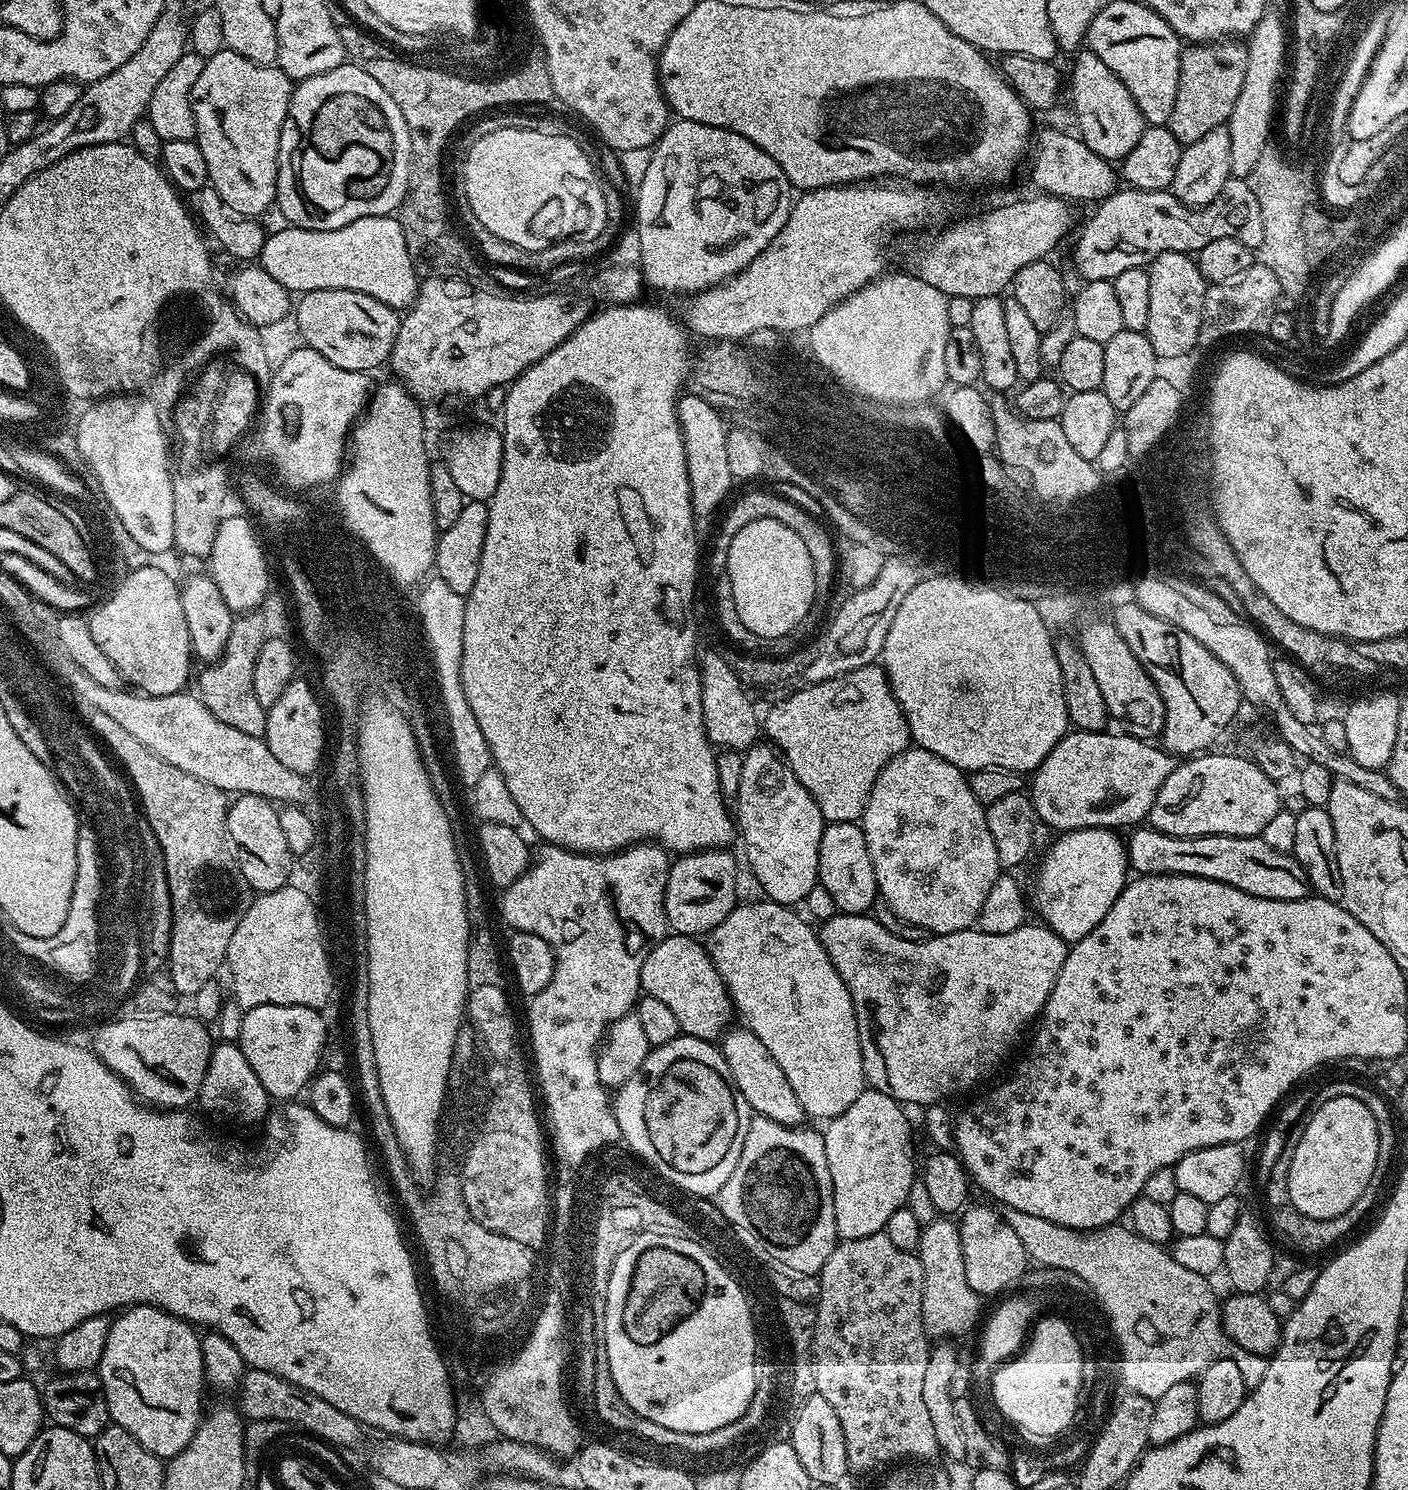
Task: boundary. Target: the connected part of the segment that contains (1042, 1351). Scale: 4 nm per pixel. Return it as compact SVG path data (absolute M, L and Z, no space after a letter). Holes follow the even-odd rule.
M1056 1316L1037 1319L1018 1354L1000 1364L991 1375L990 1386L997 1410L1008 1416L1010 1423L1020 1428L1040 1428L1044 1436L1066 1431L1080 1404L1079 1392L1086 1379L1084 1365L1086 1359L1080 1351L1077 1333L1066 1321ZM1047 1392L1056 1392L1056 1396L1047 1396ZM1020 1412L1029 1412L1032 1416L1020 1416Z

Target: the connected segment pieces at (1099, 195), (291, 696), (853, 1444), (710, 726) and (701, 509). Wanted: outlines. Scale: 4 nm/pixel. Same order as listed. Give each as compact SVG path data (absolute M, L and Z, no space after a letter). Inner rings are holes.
M1044 128L1035 133L1032 158L1033 189L1050 196L1059 196L1069 202L1092 200L1099 202L1111 196L1118 188L1118 172L1113 161L1103 160L1079 135L1067 136L1056 128ZM1117 180L1117 184L1116 184Z
M294 678L282 690L278 702L267 708L266 730L263 740L268 744L274 757L289 770L312 774L324 756L324 712L312 693L312 688L301 678Z
M885 1232L870 1234L870 1238L854 1238L853 1240L840 1240L836 1249L826 1258L820 1267L820 1299L815 1301L816 1321L813 1326L812 1338L812 1366L816 1392L826 1402L830 1402L834 1414L838 1414L838 1422L842 1422L842 1438L846 1438L846 1458L849 1469L855 1472L872 1472L875 1468L887 1469L897 1462L904 1462L907 1456L917 1456L917 1461L924 1462L928 1456L937 1455L938 1438L934 1436L934 1426L930 1422L930 1414L926 1411L926 1402L922 1398L922 1385L926 1375L926 1362L930 1351L930 1337L924 1329L922 1322L922 1262L916 1252L898 1250L894 1242Z
M719 651L708 652L699 657L700 689L702 690L702 718L708 741L717 749L729 748L731 752L745 753L762 736L762 720L756 716L756 708L749 693L734 670Z
M691 394L685 395L677 403L676 417L680 419L680 432L684 435L684 449L692 491L692 508L700 518L710 515L711 512L718 511L719 513L720 503L724 499L725 501L729 499L728 491L734 485L726 454L729 427L724 424L723 417L716 412L713 404L708 404L705 400L700 400Z

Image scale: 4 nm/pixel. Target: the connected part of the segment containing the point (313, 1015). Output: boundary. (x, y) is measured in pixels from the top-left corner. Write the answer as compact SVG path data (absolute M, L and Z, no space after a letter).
M298 1005L254 1006L240 1016L239 1048L273 1101L295 1101L321 1071L320 1055L328 1040L328 1028L320 1016L317 1009Z

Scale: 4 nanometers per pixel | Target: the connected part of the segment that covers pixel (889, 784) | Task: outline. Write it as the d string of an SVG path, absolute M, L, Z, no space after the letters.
M909 746L905 752L895 756L880 771L872 787L872 793L868 795L868 801L864 807L862 827L866 838L866 850L870 850L870 866L874 866L876 891L879 896L886 900L890 910L898 919L922 927L929 934L938 936L945 936L951 932L961 932L975 925L978 914L982 910L982 902L986 902L986 894L990 894L990 886L994 886L994 882L1002 874L994 839L991 838L990 830L987 828L985 809L985 805L980 804L978 798L974 798L974 794L968 785L968 776L965 775L961 768L938 758L938 754L930 754L924 748Z

